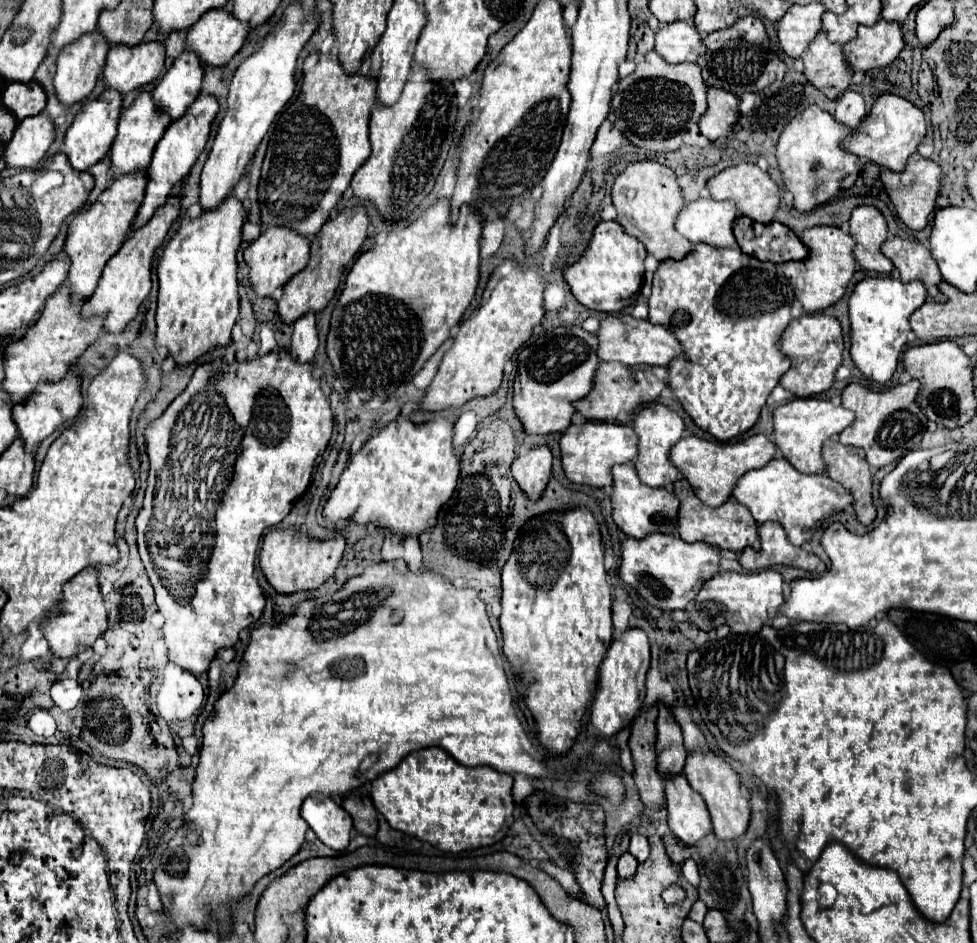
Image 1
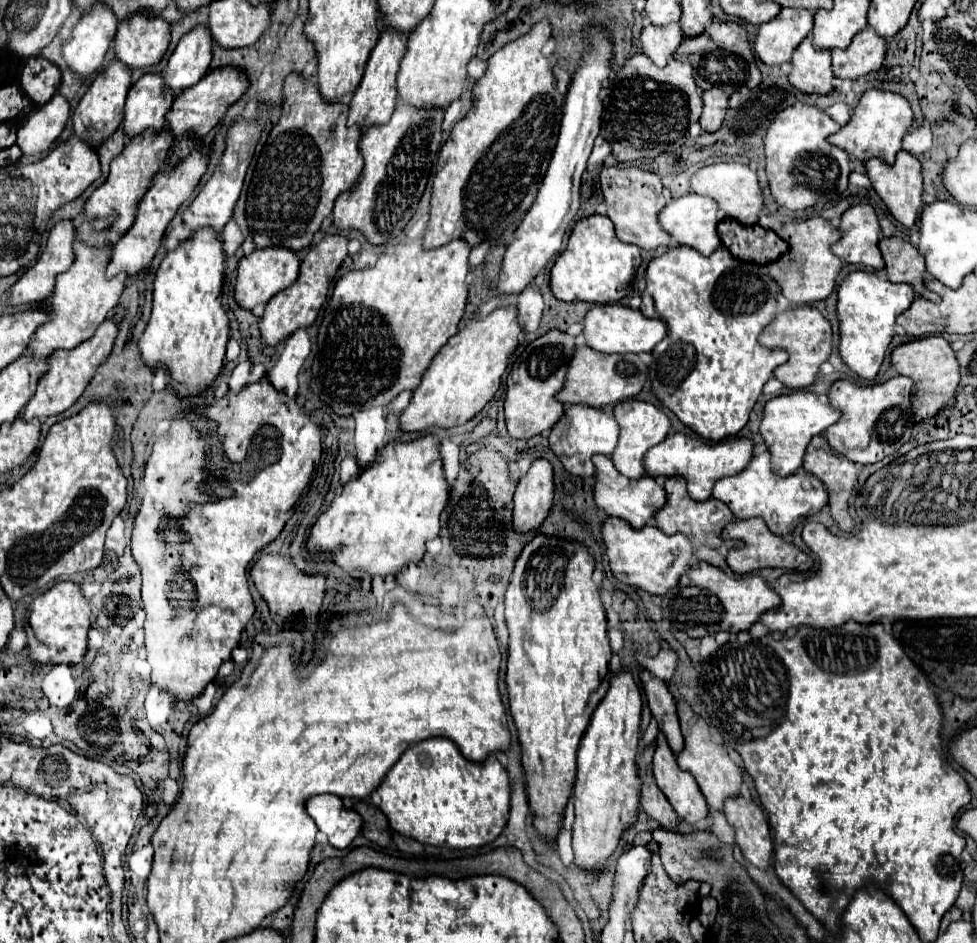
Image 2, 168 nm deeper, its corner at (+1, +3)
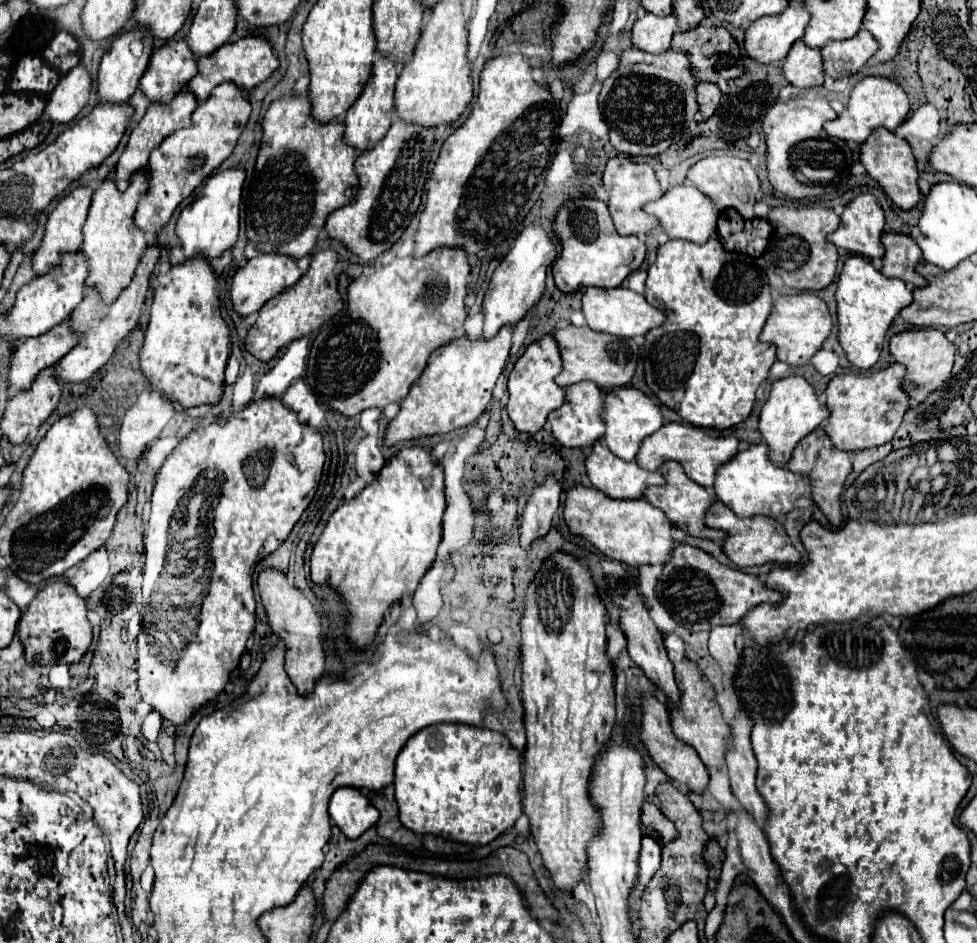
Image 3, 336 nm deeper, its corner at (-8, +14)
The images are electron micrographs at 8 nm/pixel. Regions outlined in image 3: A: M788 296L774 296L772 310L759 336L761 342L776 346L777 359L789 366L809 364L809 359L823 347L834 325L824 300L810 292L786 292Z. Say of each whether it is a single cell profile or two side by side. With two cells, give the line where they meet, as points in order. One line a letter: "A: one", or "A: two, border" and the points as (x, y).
A: one

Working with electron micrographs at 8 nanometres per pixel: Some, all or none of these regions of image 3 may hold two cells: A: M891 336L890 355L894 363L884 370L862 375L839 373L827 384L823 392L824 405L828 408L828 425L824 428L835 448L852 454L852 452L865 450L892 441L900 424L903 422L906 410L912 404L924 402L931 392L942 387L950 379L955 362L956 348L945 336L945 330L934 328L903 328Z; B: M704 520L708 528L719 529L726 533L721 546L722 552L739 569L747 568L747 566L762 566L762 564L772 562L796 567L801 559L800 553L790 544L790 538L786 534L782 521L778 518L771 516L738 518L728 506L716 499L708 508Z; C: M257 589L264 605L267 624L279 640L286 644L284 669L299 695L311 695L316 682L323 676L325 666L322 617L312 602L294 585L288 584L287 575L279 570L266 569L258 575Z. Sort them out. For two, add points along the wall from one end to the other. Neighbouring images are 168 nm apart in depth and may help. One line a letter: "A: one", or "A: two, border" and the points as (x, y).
A: two, border (894, 362), (899, 362), (905, 368), (905, 374), (901, 383), (903, 391), (910, 402)
B: one
C: one

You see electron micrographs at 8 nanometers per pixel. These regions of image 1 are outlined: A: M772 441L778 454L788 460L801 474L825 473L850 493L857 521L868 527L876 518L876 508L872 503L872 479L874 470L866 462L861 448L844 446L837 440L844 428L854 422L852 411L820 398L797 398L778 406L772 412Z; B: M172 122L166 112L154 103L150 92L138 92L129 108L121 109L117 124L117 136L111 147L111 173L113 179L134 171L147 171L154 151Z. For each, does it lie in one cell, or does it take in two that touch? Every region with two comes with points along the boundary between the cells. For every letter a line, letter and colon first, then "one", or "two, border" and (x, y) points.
A: two, border (835, 438), (826, 439), (821, 444), (820, 456), (825, 472)
B: one

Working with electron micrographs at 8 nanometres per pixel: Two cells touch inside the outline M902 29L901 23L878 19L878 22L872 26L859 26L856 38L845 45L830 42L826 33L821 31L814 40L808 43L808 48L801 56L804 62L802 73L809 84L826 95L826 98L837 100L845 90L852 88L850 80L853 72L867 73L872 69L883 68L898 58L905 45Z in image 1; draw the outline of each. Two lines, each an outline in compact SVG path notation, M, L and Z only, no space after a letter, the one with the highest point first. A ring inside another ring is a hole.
M878 19L872 26L859 26L854 40L842 52L851 72L883 68L898 58L904 49L901 23Z
M821 31L808 43L808 48L801 56L804 62L802 73L809 84L833 101L852 88L850 80L853 72L850 71L842 48L843 45L830 42L826 33Z

